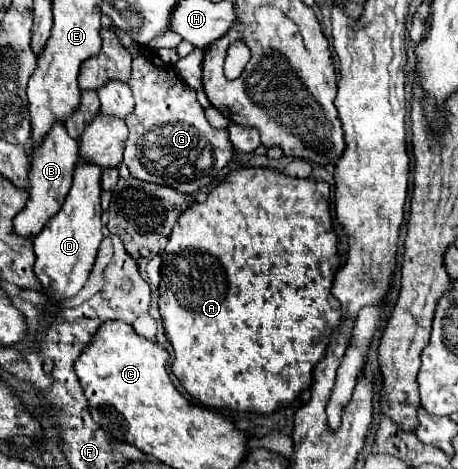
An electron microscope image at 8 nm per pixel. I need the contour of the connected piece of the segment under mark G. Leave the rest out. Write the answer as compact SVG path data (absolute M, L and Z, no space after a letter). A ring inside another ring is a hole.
M118 31L118 37L132 55L128 85L136 101L134 111L126 117L130 135L124 147L124 165L130 169L130 175L140 181L174 187L182 193L194 193L206 187L232 159L234 149L228 131L214 129L206 121L196 93L182 83L176 69L170 63L164 63L154 49L134 43L126 33Z

